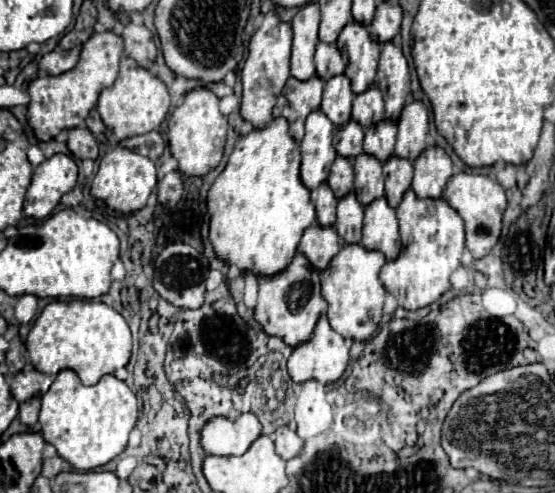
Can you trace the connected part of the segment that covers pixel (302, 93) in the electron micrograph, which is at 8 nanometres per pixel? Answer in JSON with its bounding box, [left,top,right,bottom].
[273,76,323,142]

